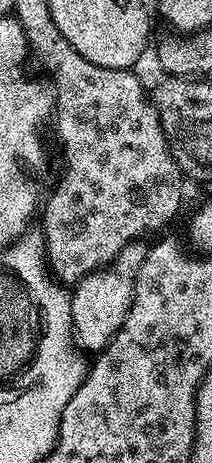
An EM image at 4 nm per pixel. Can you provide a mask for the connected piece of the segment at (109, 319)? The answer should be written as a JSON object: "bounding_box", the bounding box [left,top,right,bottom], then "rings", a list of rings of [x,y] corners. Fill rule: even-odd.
{"bounding_box":[70,243,144,355],"rings":[[[132,243],[115,256],[109,267],[95,267],[85,276],[74,282],[70,290],[71,328],[77,338],[80,350],[97,355],[110,343],[112,335],[119,329],[129,307],[135,290],[135,280],[143,265],[144,250]]]}

